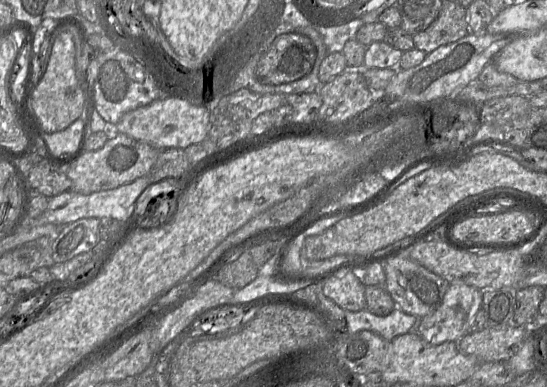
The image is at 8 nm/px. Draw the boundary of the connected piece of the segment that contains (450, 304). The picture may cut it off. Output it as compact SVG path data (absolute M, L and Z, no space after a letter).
M449 283L448 289L439 307L432 313L417 318L408 333L418 333L430 344L441 344L448 341L459 341L473 331L473 323L482 304L482 291L464 283Z

